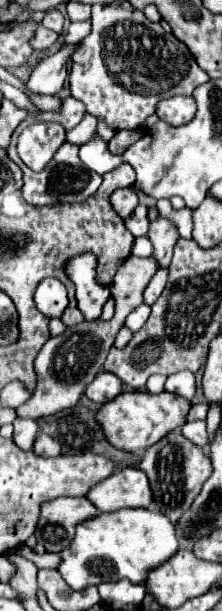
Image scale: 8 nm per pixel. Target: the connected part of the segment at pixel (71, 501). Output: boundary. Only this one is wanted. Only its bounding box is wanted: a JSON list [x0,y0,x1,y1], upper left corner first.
[35,497,99,553]

